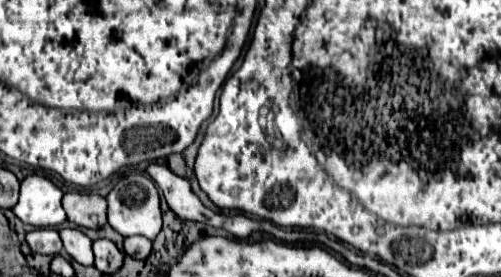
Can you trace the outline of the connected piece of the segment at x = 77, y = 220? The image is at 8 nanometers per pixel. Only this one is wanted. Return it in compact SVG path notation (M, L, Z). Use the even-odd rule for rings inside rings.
M65 193L63 209L67 213L67 219L81 227L99 229L107 223L107 201L101 195Z

